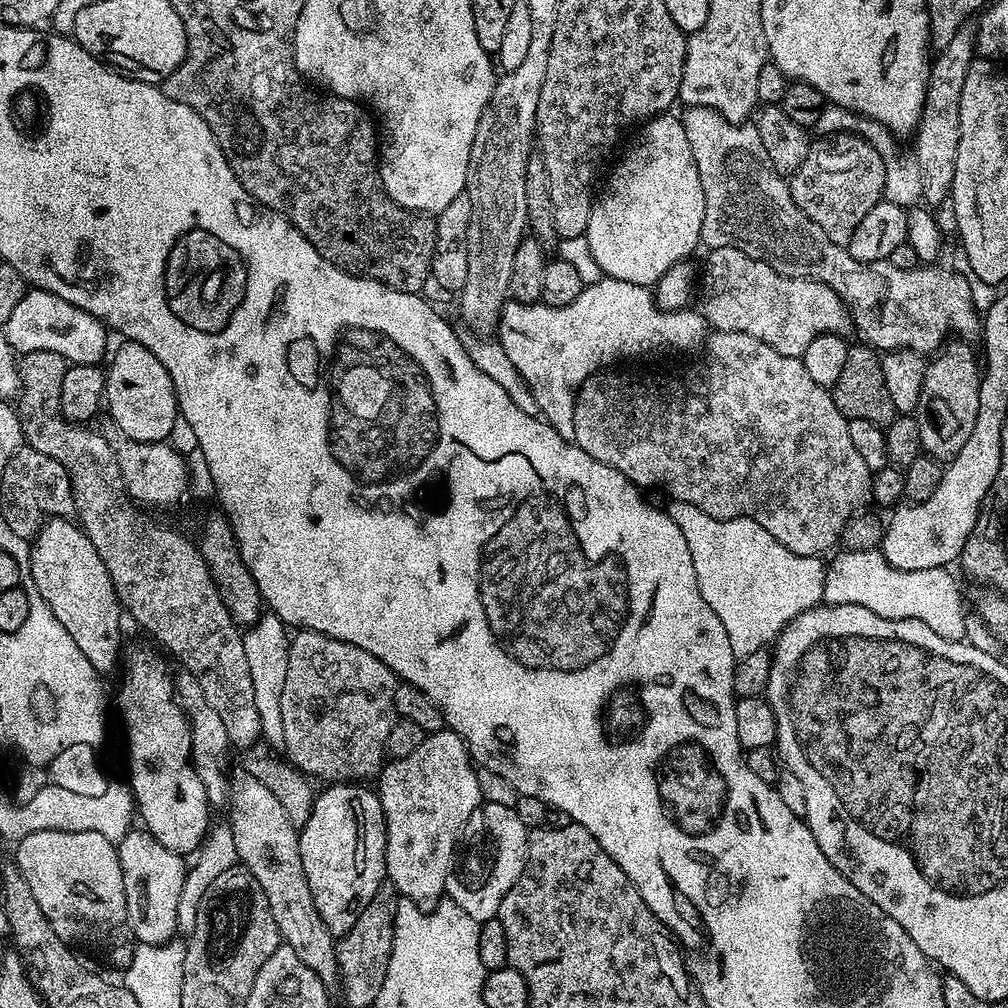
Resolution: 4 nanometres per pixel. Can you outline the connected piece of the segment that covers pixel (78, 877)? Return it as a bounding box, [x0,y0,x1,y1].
[15,830,128,945]

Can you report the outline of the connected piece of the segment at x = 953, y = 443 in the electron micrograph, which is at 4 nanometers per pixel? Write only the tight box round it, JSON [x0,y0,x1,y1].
[914,338,982,462]

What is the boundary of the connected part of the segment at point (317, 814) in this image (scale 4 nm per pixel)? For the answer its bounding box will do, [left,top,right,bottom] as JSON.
[299,782,386,938]

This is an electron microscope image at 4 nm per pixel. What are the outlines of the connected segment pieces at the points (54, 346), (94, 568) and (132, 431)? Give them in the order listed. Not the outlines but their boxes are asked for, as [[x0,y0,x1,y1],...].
[[2,287,109,364],[30,518,122,674],[106,342,178,444]]

